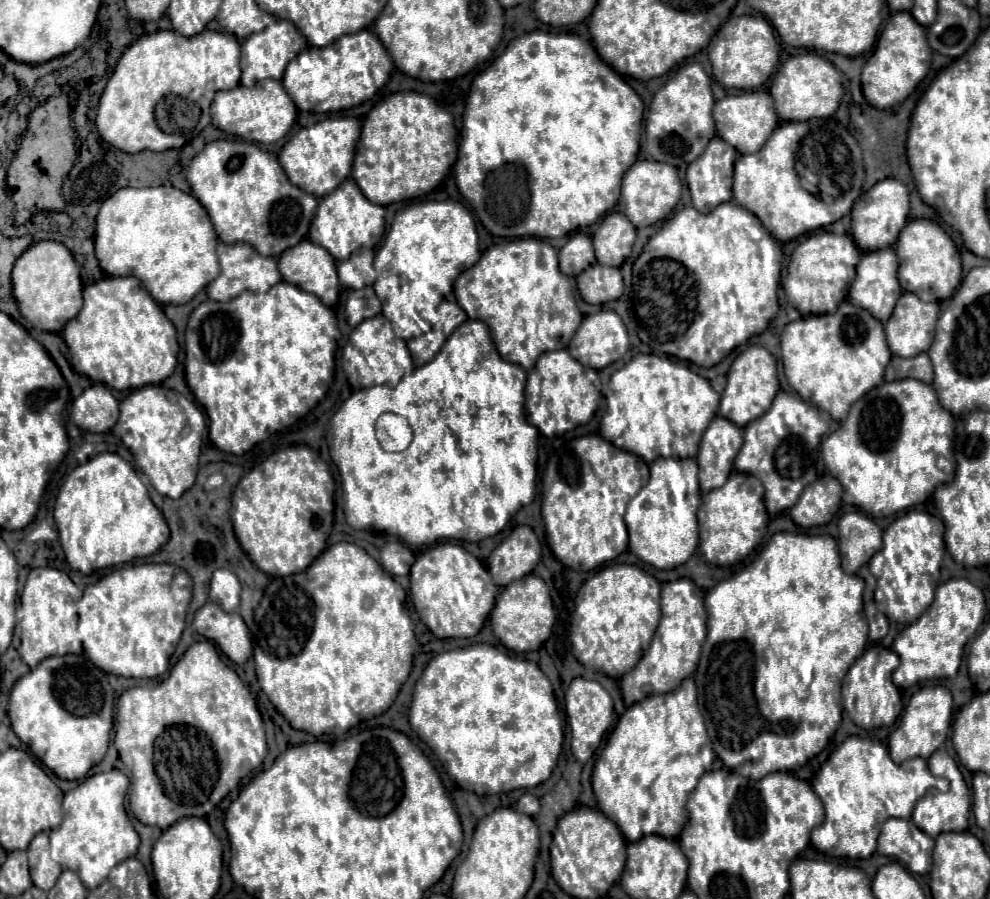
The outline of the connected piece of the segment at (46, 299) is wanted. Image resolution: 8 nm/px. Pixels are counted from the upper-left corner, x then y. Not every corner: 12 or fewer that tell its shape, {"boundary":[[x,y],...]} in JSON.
{"boundary":[[30,245],[12,271],[22,317],[60,333],[82,305],[72,253]]}

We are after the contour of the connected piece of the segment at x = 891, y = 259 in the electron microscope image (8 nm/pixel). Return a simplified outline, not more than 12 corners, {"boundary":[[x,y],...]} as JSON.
{"boundary":[[894,249],[866,253],[848,301],[888,321],[902,295]]}

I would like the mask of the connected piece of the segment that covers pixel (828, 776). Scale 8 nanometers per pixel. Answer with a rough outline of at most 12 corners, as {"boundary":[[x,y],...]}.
{"boundary":[[850,735],[812,781],[826,811],[812,845],[866,859],[872,831],[910,819],[934,785],[922,757],[894,763]]}

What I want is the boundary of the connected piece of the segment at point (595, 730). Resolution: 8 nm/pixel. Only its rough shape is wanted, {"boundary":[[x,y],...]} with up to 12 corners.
{"boundary":[[578,677],[566,691],[572,753],[586,763],[614,721],[612,697]]}

